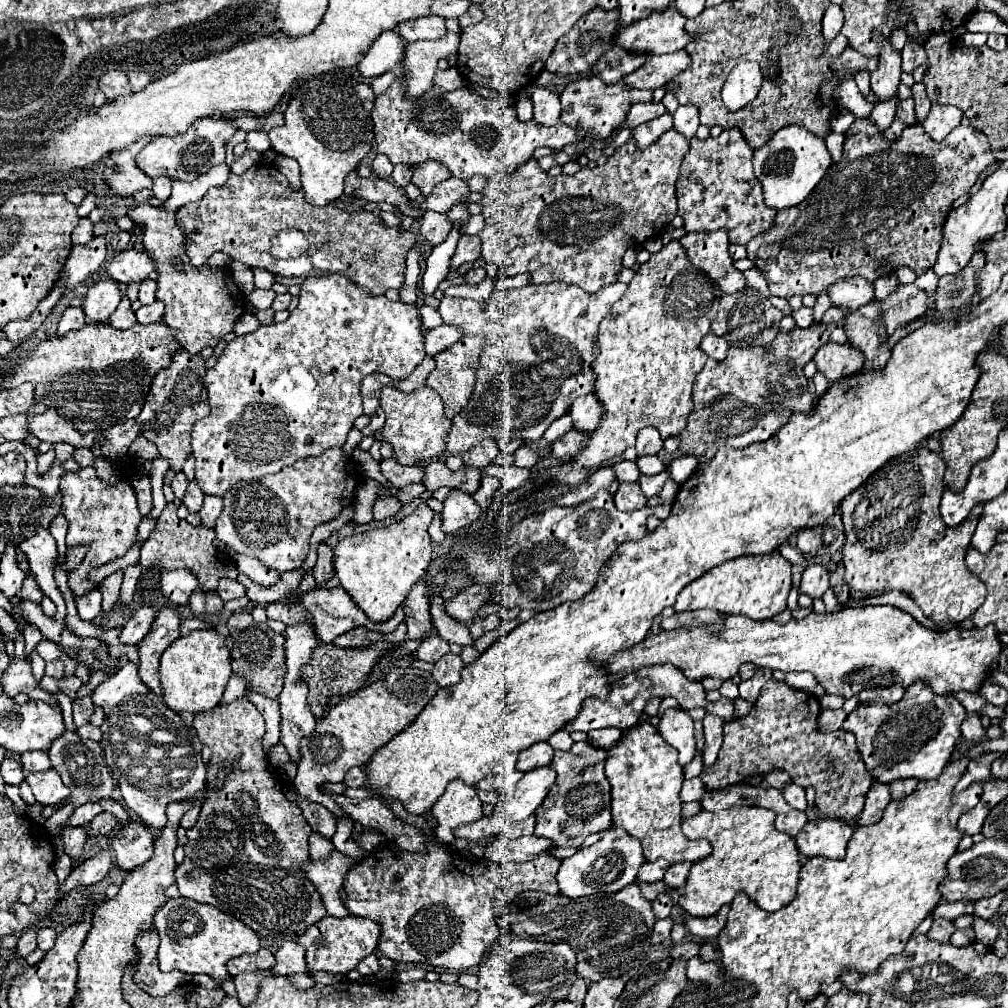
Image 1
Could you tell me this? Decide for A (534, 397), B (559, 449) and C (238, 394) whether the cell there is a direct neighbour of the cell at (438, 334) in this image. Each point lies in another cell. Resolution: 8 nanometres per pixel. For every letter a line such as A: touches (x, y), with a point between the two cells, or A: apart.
A: touches (456, 325)
B: apart
C: touches (423, 342)

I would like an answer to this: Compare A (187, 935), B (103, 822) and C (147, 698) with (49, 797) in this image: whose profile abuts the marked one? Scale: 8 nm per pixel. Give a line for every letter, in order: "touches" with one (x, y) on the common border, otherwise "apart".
A: apart
B: apart
C: apart

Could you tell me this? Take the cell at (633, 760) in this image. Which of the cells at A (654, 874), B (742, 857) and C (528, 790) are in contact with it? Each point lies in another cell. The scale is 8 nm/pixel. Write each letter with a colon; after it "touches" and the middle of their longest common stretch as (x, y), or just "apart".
A: touches (660, 858)
B: touches (697, 838)
C: apart

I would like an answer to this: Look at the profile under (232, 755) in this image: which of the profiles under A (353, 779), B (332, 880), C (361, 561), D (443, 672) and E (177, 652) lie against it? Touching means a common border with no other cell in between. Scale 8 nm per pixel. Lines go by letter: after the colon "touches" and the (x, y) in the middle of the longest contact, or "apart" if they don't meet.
A: apart
B: touches (313, 885)
C: apart
D: apart
E: touches (208, 710)

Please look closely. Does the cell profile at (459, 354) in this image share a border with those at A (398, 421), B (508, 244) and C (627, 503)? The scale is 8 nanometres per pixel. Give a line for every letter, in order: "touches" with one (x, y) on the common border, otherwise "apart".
A: touches (440, 399)
B: apart
C: apart

